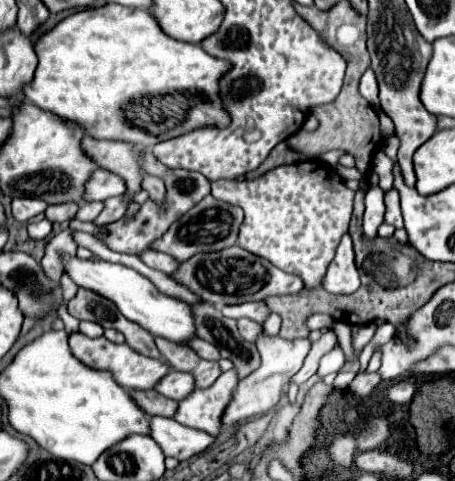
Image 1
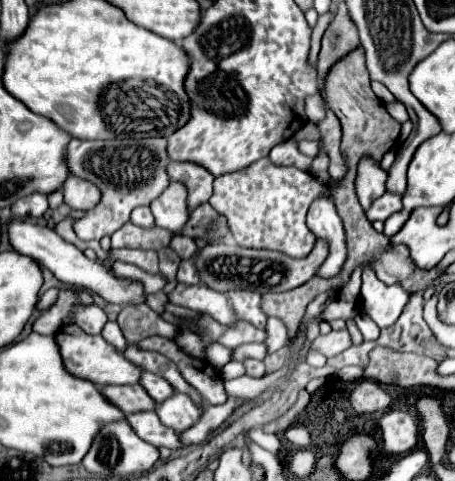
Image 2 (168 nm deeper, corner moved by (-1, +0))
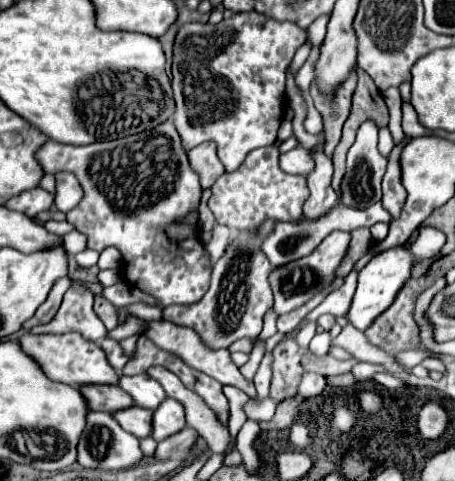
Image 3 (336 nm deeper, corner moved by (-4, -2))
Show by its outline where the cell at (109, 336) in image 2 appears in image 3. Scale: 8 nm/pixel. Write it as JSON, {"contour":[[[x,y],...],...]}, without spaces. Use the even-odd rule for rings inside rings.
{"contour":[[[103,339],[101,343],[101,349],[105,351],[105,355],[107,355],[107,361],[109,361],[109,365],[117,371],[117,373],[121,373],[121,369],[125,367],[125,363],[129,361],[127,357],[125,357],[125,353],[123,353],[123,349],[119,347],[119,343],[117,341],[113,341],[113,339]]]}

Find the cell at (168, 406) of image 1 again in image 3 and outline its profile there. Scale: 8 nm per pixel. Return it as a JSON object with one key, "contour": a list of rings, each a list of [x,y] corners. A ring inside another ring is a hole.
{"contour":[[[79,385],[79,391],[91,411],[115,413],[117,409],[133,405],[133,399],[129,399],[129,395],[125,395],[117,385]]]}

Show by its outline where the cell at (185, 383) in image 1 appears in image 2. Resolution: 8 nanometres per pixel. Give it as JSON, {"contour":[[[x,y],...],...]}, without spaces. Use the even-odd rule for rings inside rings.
{"contour":[[[144,373],[140,385],[148,391],[148,395],[150,395],[156,403],[162,403],[162,401],[166,401],[168,397],[174,395],[174,387],[168,385],[166,379],[162,379],[162,377],[154,375],[154,373]]]}

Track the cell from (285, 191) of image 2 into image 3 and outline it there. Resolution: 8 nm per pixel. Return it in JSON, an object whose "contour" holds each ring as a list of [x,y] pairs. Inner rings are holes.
{"contour":[[[259,147],[249,151],[241,167],[233,173],[223,173],[211,187],[213,195],[209,199],[209,209],[213,211],[217,223],[227,225],[231,229],[247,229],[255,231],[265,219],[273,217],[279,221],[297,221],[301,219],[303,203],[309,195],[305,177],[287,175],[279,169],[277,147]]]}

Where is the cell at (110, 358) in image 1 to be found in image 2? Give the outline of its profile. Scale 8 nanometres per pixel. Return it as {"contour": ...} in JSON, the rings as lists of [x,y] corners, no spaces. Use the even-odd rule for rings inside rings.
{"contour":[[[66,325],[56,333],[56,341],[60,345],[64,367],[76,377],[90,379],[96,385],[134,385],[142,377],[142,369],[128,361],[116,347],[106,343],[102,335],[88,335],[78,329],[78,325]]]}

